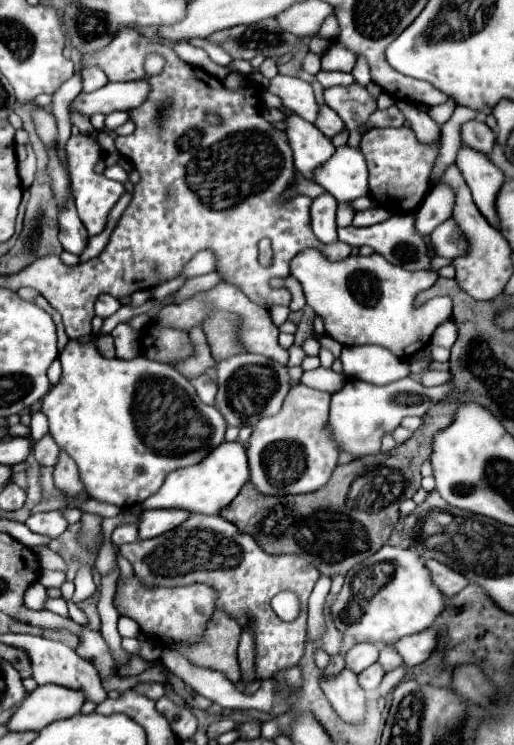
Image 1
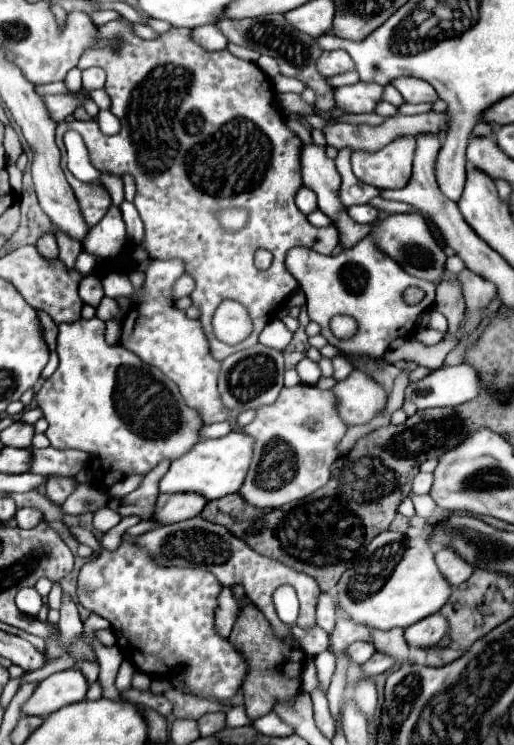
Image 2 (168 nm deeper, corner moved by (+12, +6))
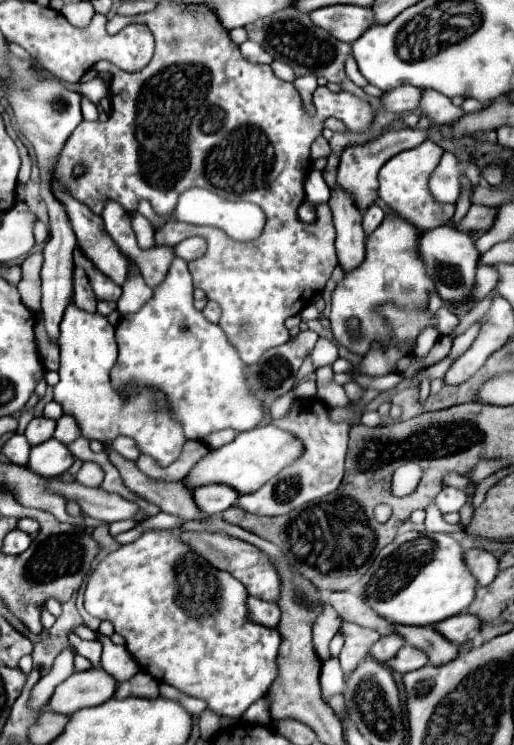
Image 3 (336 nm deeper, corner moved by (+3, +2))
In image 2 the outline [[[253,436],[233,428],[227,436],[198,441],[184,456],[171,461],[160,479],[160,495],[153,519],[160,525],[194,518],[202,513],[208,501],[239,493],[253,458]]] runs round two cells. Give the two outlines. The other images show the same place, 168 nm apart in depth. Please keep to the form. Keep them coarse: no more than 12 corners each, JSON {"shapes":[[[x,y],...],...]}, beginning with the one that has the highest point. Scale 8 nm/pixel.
{"shapes":[[[233,428],[171,461],[159,492],[239,493],[253,436]],[[196,492],[160,493],[160,525],[200,515],[208,501]]]}

